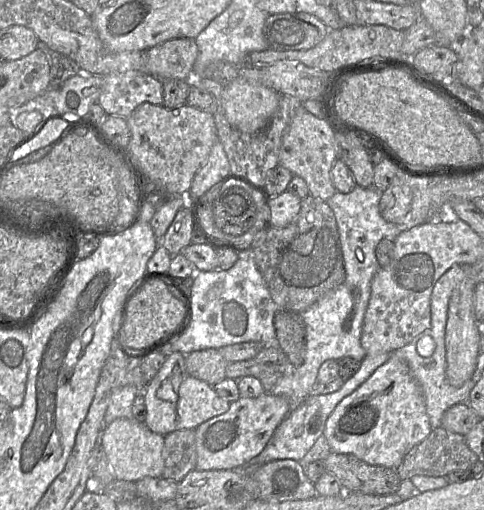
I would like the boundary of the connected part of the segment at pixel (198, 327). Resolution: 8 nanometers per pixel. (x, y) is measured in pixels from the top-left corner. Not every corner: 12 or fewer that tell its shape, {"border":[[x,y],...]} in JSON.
{"border":[[251,255],[196,271],[191,321],[163,354],[278,348],[278,307]]}

